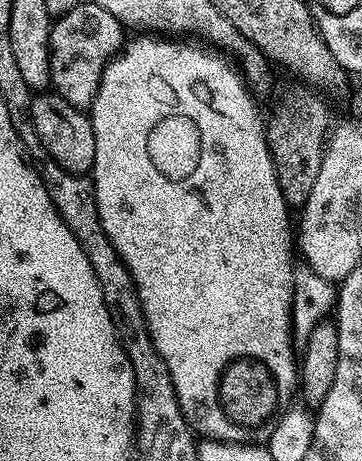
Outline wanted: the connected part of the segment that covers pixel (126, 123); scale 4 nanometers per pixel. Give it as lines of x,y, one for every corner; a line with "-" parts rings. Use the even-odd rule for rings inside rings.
155,34
136,36
139,36
136,40
128,39
118,55
104,68
95,100
89,109
95,135
93,183
97,214
109,242
125,262
135,289
139,291
139,305
147,329
153,338
153,346
157,346
157,354
161,354
165,366
169,366
183,416
200,437
239,442
246,437
243,435
247,428
259,428
267,419
270,421
278,417
281,412
279,400
287,400
297,392
297,348
294,348
296,345
293,343
291,327
293,220
287,217
289,206
277,182
273,158
267,145
264,117
259,117
259,108
251,97
252,89
236,69
235,72
231,69
232,61
199,42
182,44
179,41
182,39
160,38

